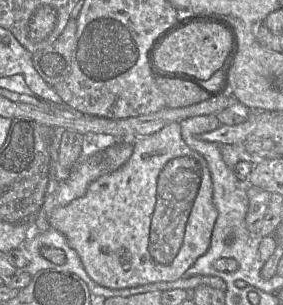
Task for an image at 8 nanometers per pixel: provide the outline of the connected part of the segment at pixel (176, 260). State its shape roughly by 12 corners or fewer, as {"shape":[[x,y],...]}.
{"shape":[[180,123],[55,208],[110,289],[172,282],[218,217]]}

